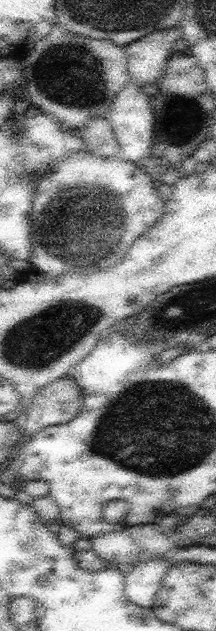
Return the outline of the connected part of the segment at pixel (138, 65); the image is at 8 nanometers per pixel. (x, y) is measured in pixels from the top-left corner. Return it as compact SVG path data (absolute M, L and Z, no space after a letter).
M179 23L167 30L151 32L127 45L125 49L131 81L140 87L159 84L167 70L167 62L173 50L181 43L182 36L183 27Z

